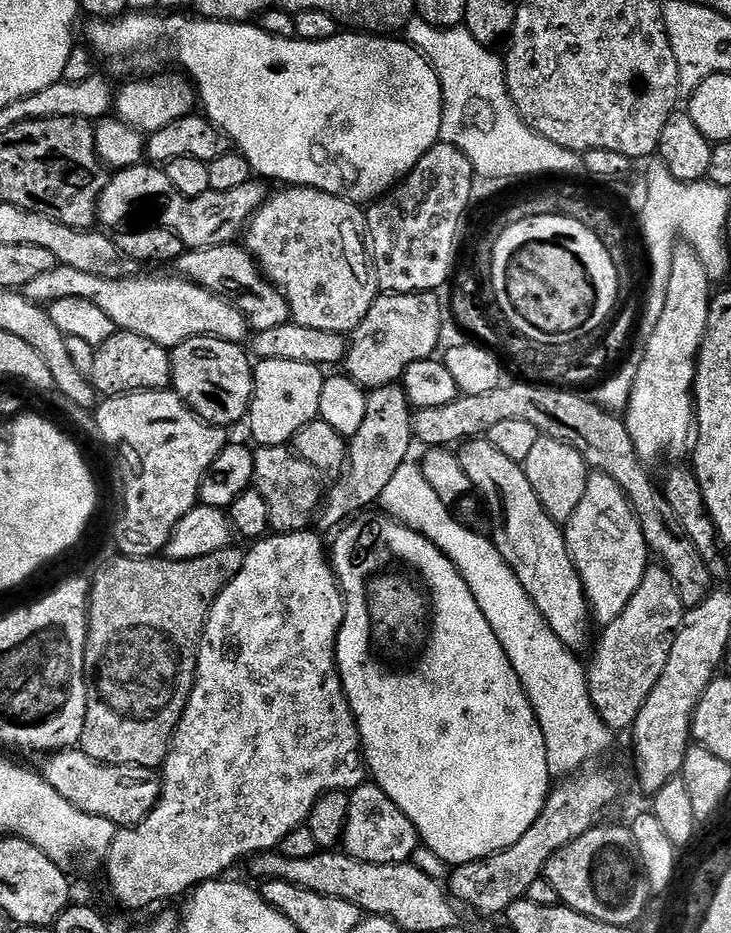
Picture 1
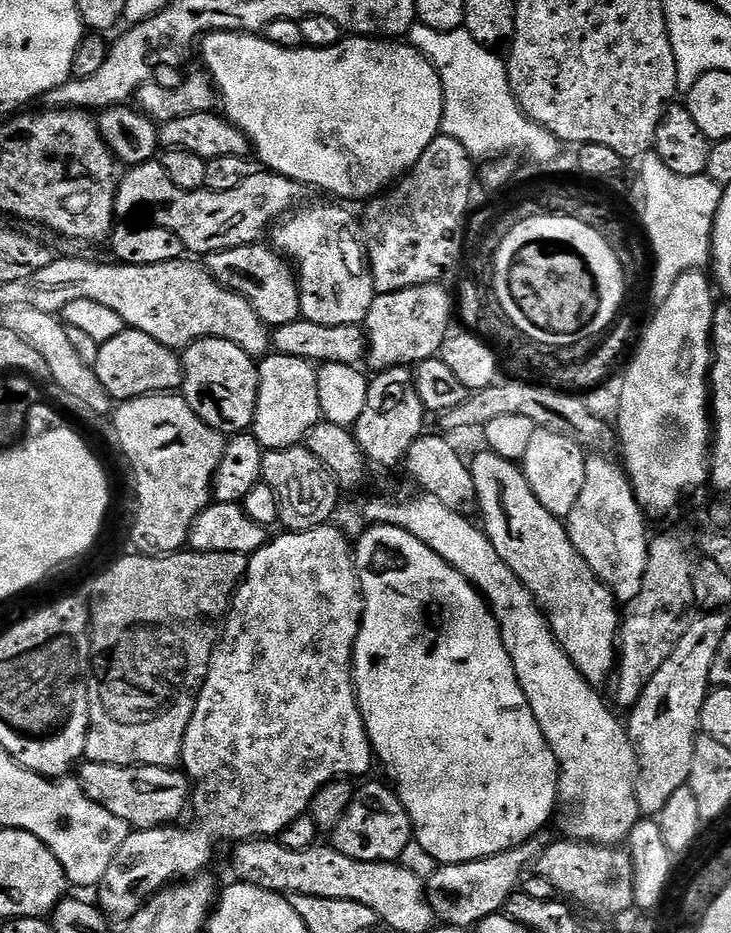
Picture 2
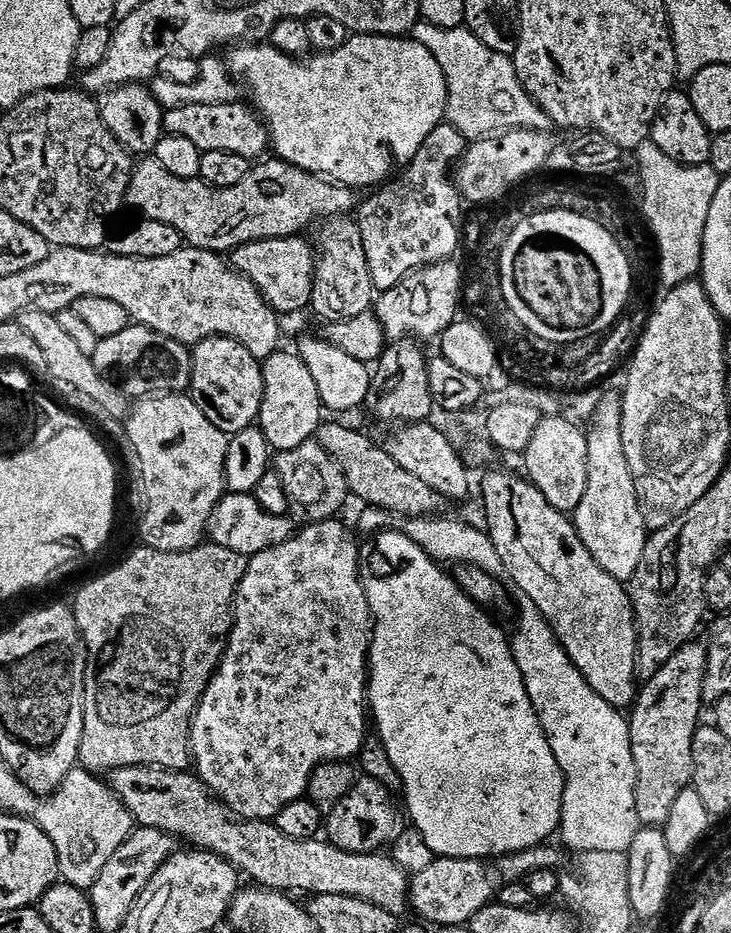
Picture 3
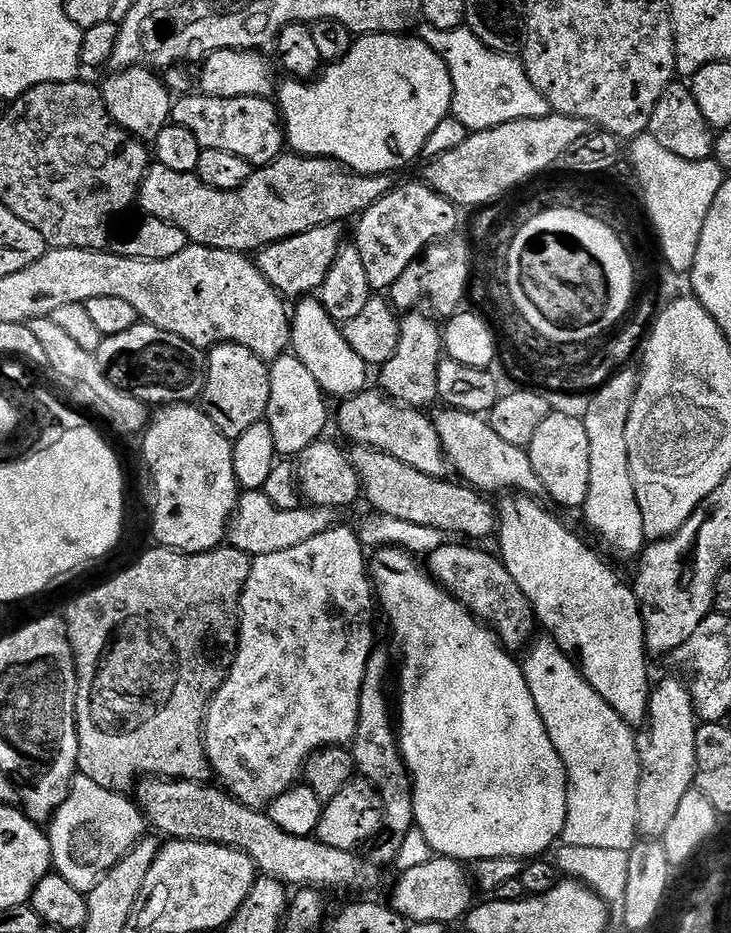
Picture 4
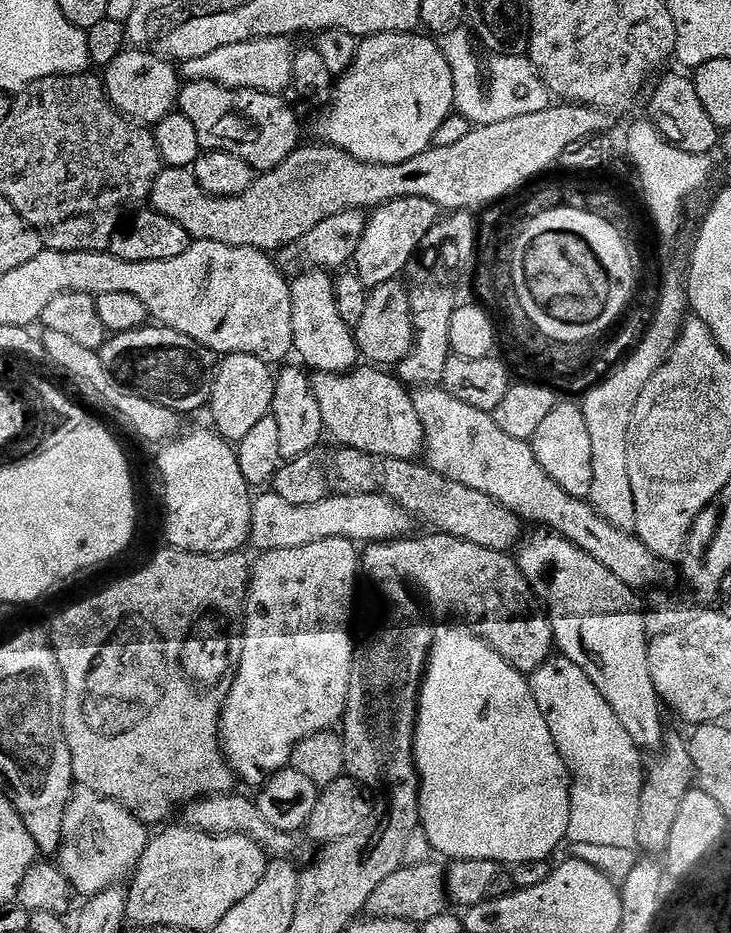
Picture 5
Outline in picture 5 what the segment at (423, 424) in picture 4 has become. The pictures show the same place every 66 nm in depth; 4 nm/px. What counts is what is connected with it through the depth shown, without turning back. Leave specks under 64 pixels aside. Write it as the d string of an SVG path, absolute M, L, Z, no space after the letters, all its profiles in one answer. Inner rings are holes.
M364 364L349 373L313 373L312 389L321 407L324 427L341 447L362 450L383 459L417 459L424 452L425 432L422 430L421 418L418 417L409 389L401 383L399 377L386 372L389 371Z

